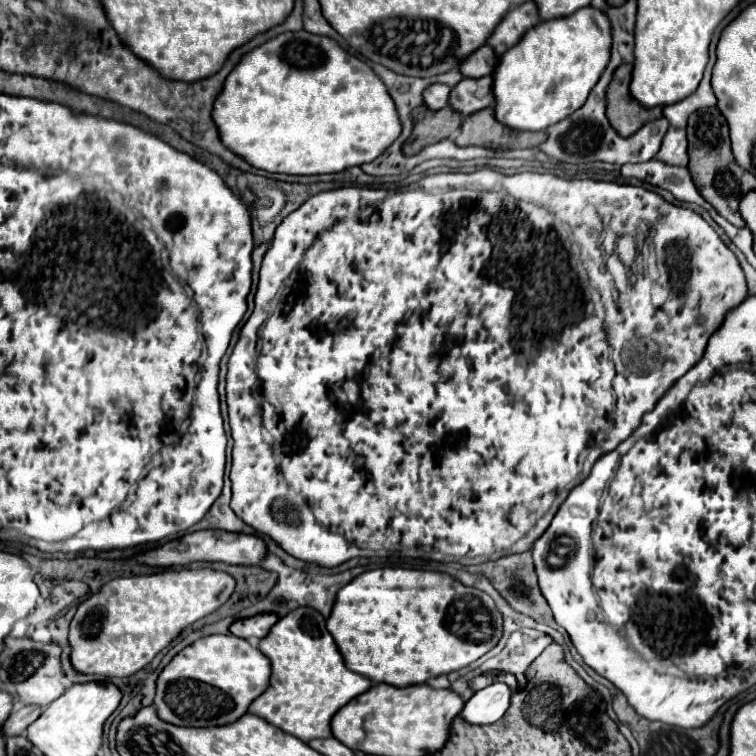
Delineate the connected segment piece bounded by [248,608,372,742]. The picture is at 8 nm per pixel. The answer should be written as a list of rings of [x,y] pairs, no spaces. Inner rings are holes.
[[[296,608],[292,614],[280,618],[268,636],[260,640],[258,650],[272,662],[272,676],[266,692],[250,704],[248,712],[304,742],[332,736],[332,716],[372,684],[368,678],[346,668],[330,632],[326,630],[326,618],[314,608]]]

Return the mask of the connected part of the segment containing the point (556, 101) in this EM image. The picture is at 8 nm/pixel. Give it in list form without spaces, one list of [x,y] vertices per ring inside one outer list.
[[[592,6],[528,30],[516,46],[500,56],[500,62],[492,72],[496,120],[512,130],[528,132],[546,130],[564,120],[586,102],[590,90],[604,72],[610,56],[610,42],[610,22],[606,14]]]

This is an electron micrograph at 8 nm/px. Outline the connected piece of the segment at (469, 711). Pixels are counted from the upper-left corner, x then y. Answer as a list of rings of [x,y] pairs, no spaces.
[[[494,682],[478,692],[464,704],[460,710],[460,718],[468,724],[484,726],[498,722],[510,706],[510,686],[504,682]]]

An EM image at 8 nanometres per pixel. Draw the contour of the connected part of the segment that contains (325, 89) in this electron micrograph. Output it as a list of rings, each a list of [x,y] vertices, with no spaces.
[[[306,30],[278,34],[266,40],[264,44],[256,46],[254,50],[246,52],[240,58],[240,62],[234,66],[234,70],[228,74],[228,82],[224,82],[220,90],[220,98],[216,98],[216,106],[212,106],[212,120],[216,122],[216,128],[220,130],[220,138],[224,138],[224,144],[230,146],[230,150],[236,150],[240,158],[246,158],[250,166],[256,166],[266,172],[280,172],[280,174],[328,174],[328,172],[342,172],[350,166],[362,166],[366,162],[372,162],[380,152],[384,152],[398,138],[402,130],[394,102],[388,96],[382,80],[372,72],[372,68],[366,62],[342,50],[332,38],[312,34]]]

